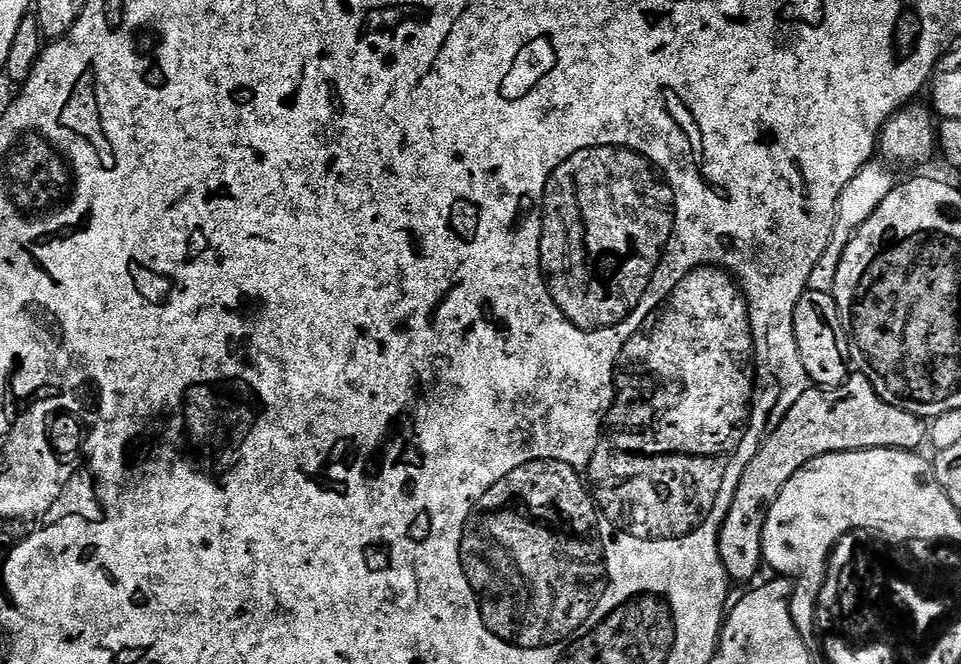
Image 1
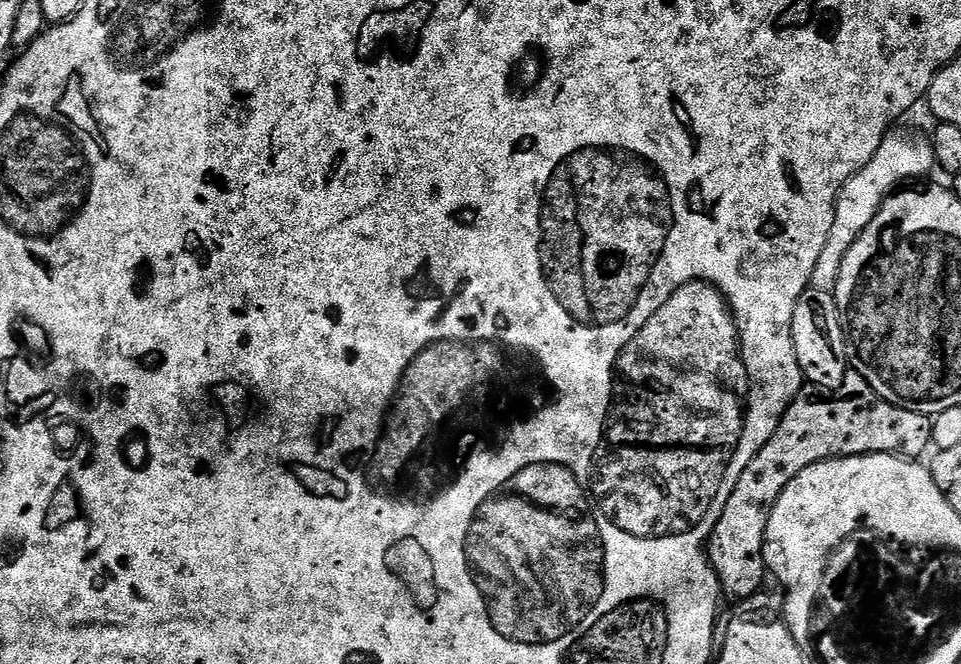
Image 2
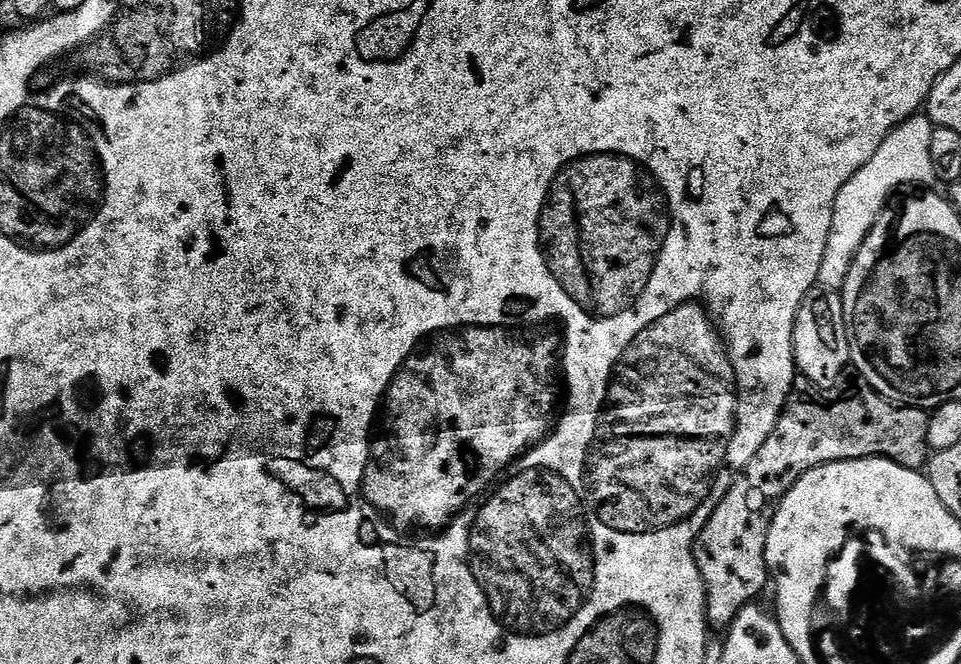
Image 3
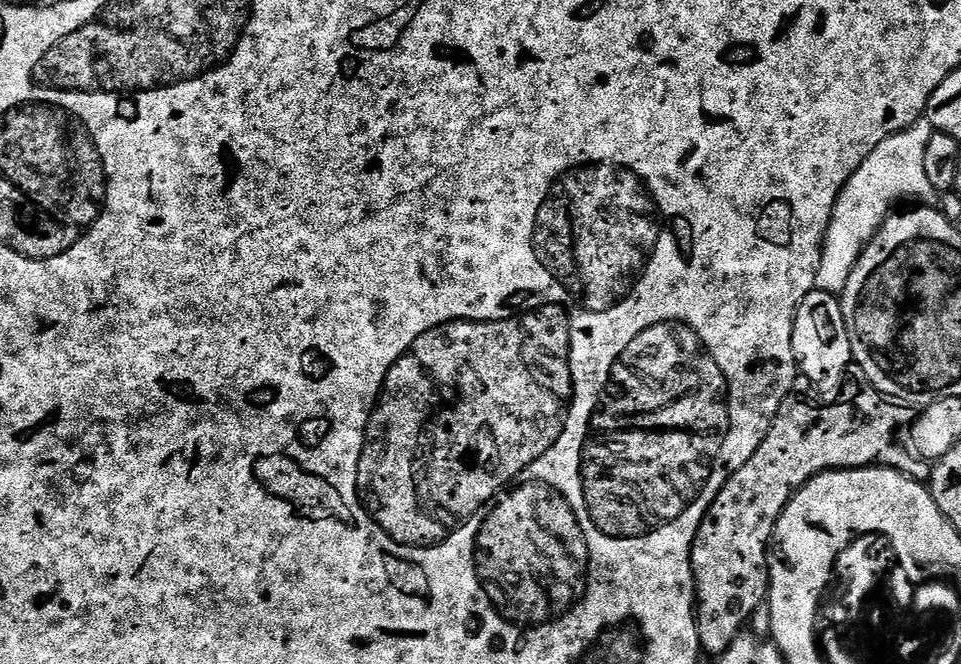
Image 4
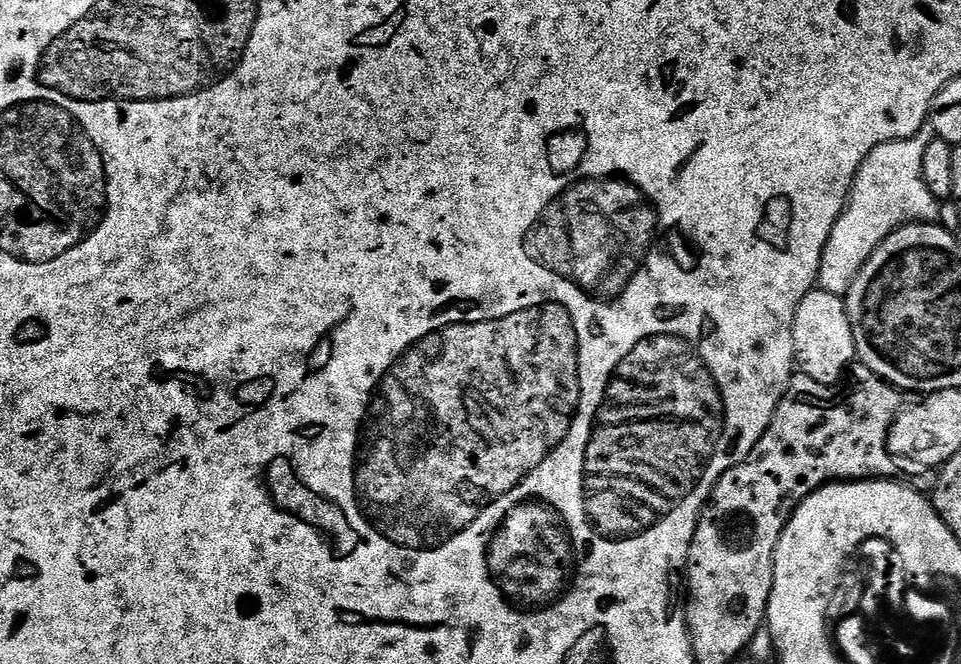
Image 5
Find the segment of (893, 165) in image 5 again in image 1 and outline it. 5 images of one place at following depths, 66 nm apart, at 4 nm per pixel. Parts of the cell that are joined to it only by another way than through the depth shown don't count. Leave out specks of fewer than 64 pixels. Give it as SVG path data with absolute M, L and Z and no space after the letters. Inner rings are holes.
M869 162L869 164L859 172L848 183L846 190L842 190L842 194L838 198L838 206L836 207L836 225L832 231L830 242L826 246L826 250L822 254L822 258L818 258L818 262L814 266L814 270L808 279L808 288L813 292L831 292L838 278L838 266L842 262L842 254L846 250L846 246L852 240L852 236L857 232L870 218L870 214L874 214L874 210L878 210L878 206L882 206L882 202L886 198L886 194L890 194L890 190L895 188L898 180L892 177L893 169L887 163Z

